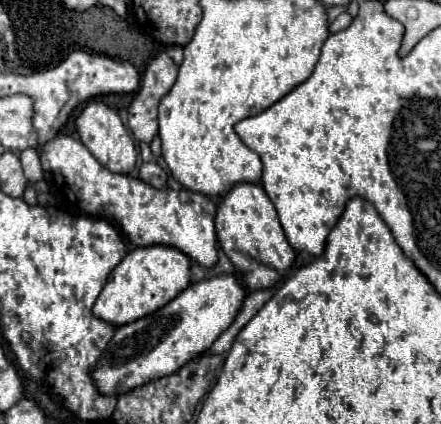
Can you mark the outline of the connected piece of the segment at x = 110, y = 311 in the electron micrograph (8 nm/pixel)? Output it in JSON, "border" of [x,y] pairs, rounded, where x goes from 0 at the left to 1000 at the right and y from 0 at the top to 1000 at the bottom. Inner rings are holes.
{"border":[[[365,575],[306,585],[247,646],[243,670],[234,675],[206,736],[215,750],[238,755],[256,769],[297,764],[388,712],[406,689],[415,689],[429,675],[429,651],[433,613],[401,585]]]}

